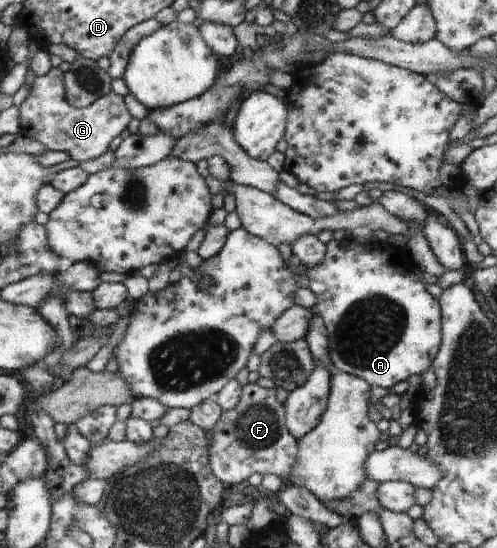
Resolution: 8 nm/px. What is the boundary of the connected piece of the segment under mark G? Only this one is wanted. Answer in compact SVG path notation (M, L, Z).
M52 67L42 76L36 76L30 90L31 94L19 106L22 134L38 140L47 150L62 150L78 162L102 156L119 141L119 134L127 129L132 120L124 96L113 90L88 106L72 106L66 100L62 70L58 67Z

